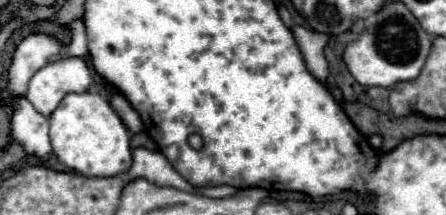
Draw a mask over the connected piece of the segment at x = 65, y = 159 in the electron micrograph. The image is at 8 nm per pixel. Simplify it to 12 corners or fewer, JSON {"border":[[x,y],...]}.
{"border":[[67,93],[53,153],[85,177],[131,167],[129,131],[101,95]]}

